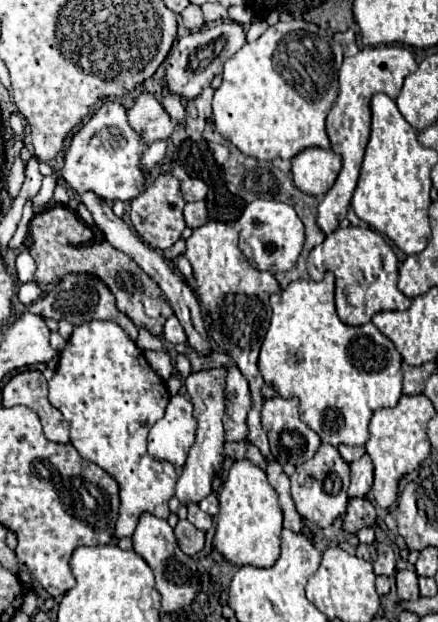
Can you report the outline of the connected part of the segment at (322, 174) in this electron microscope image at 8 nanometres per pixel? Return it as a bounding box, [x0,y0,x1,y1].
[291,147,343,195]

